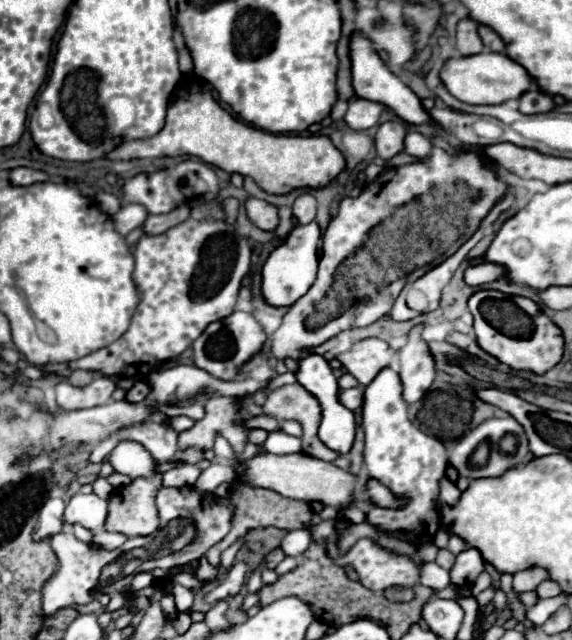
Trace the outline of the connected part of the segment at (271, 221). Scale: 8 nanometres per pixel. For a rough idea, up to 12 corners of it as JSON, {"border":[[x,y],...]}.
{"border":[[250,197],[246,201],[250,221],[264,231],[278,225],[276,207]]}

